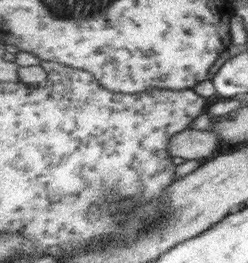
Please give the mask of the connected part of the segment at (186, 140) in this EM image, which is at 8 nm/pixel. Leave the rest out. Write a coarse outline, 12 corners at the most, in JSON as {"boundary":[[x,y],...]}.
{"boundary":[[189,128],[175,136],[179,158],[215,156],[222,143],[215,131]]}

